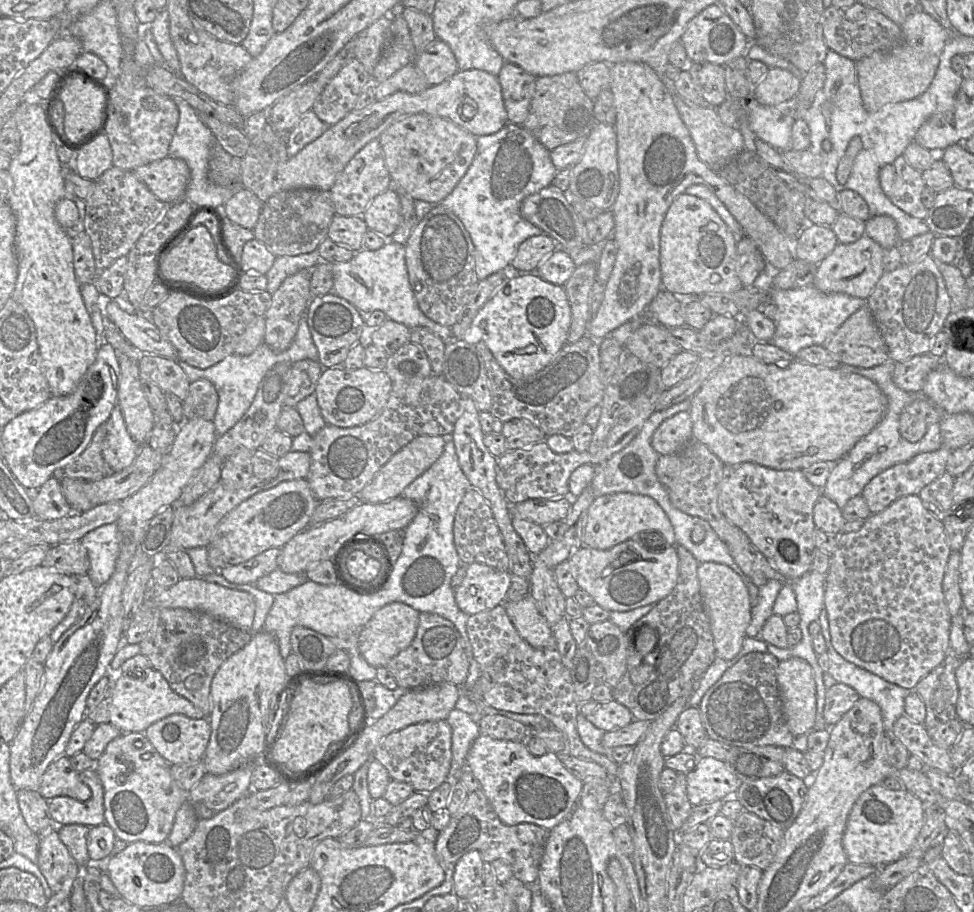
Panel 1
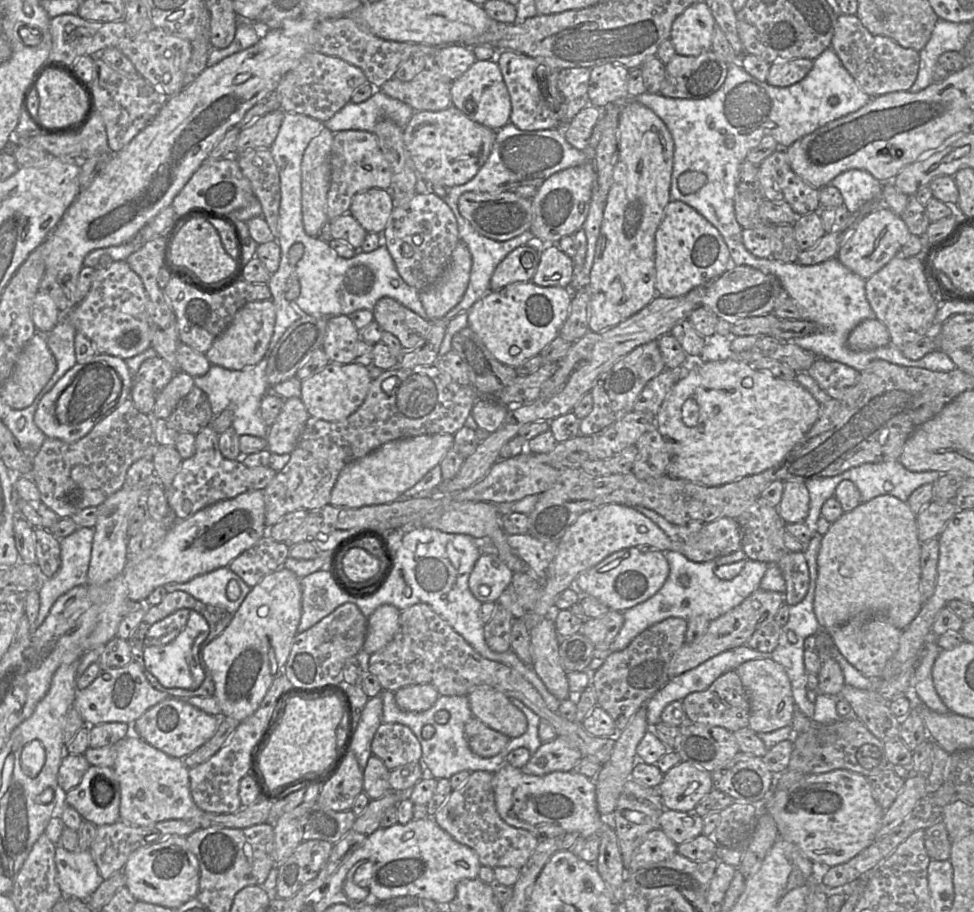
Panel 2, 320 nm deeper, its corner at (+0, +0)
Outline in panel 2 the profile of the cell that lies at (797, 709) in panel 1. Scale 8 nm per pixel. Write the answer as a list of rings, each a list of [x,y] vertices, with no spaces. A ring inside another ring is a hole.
[[[771,658],[747,661],[735,670],[750,702],[749,728],[756,733],[769,733],[791,726],[795,703],[791,683],[784,667]]]

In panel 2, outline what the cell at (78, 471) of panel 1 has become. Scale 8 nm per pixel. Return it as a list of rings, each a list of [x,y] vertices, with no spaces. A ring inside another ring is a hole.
[[[129,398],[76,442],[67,443],[55,438],[46,438],[34,457],[30,478],[39,489],[41,502],[55,512],[60,519],[67,518],[85,508],[100,506],[109,496],[122,489],[129,467],[139,459],[153,458],[158,446],[152,417],[140,412]],[[76,465],[84,465],[88,468],[87,476],[79,482],[73,481],[70,475],[71,469]]]

